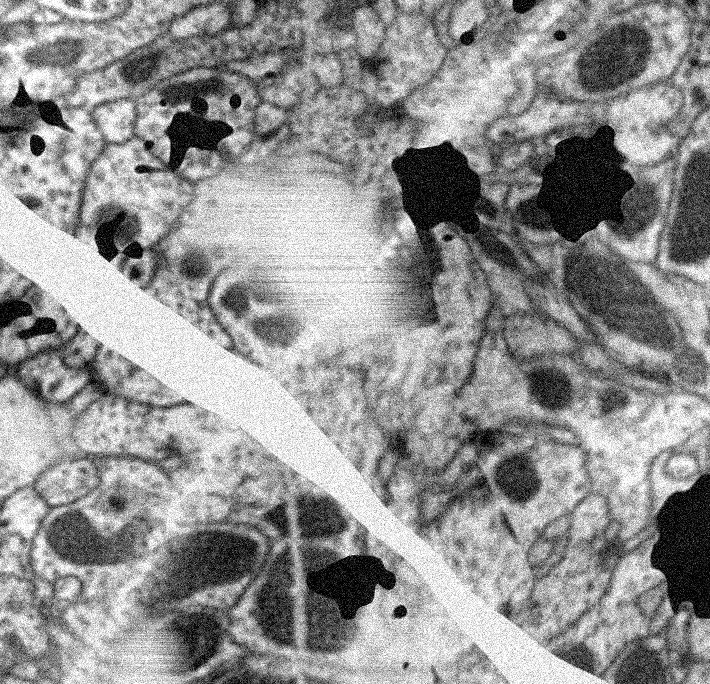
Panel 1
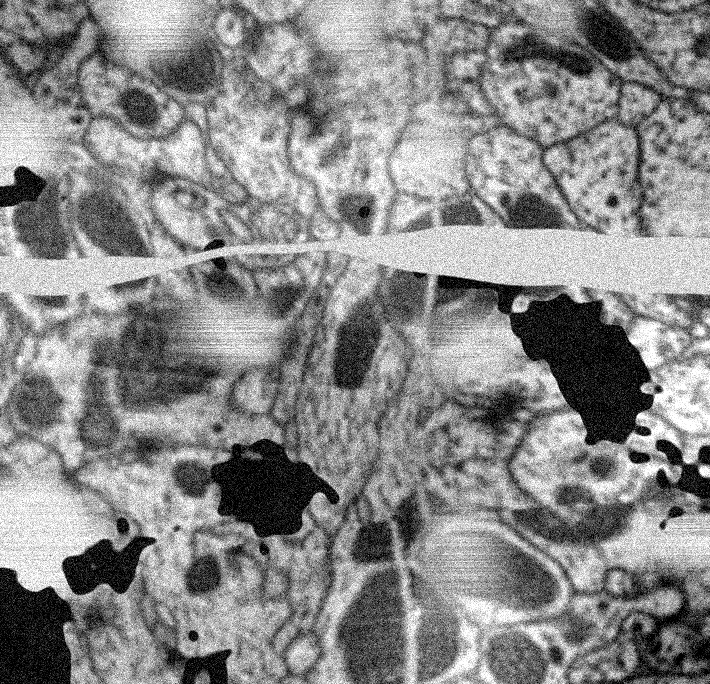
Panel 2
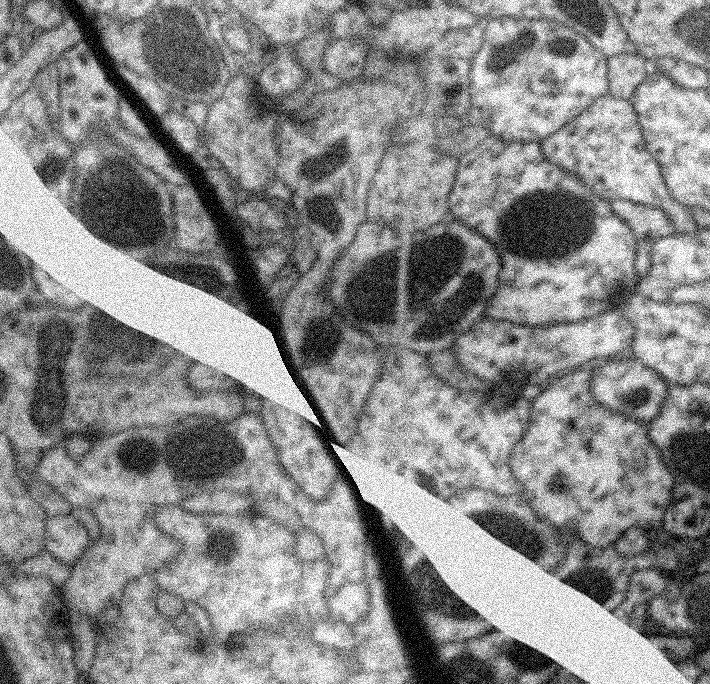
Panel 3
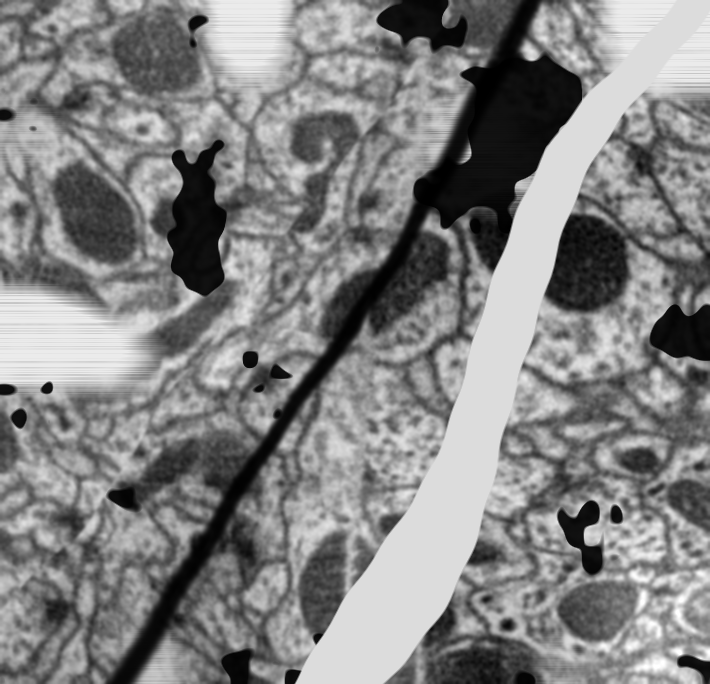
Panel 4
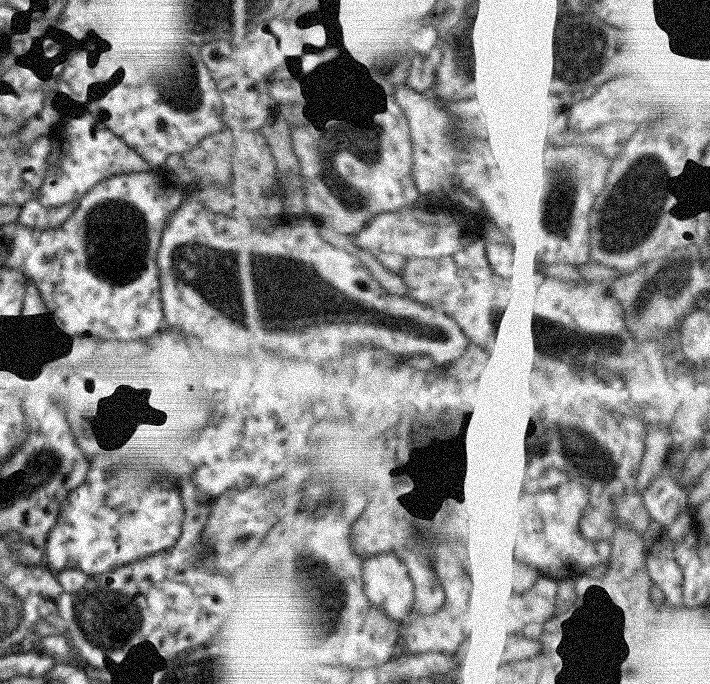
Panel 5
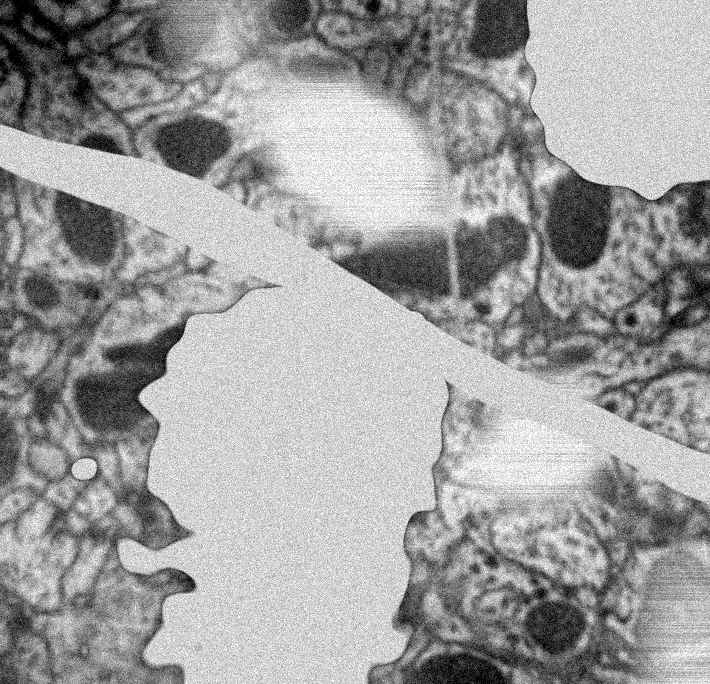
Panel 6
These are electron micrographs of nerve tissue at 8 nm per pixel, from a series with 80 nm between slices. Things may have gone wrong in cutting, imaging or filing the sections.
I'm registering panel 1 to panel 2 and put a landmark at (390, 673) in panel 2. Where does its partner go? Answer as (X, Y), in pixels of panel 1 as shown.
(320, 637)

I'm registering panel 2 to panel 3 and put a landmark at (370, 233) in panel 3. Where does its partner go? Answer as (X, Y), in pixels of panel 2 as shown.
(398, 204)

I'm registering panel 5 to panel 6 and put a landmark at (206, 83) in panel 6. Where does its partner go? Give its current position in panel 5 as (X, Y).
(554, 110)

